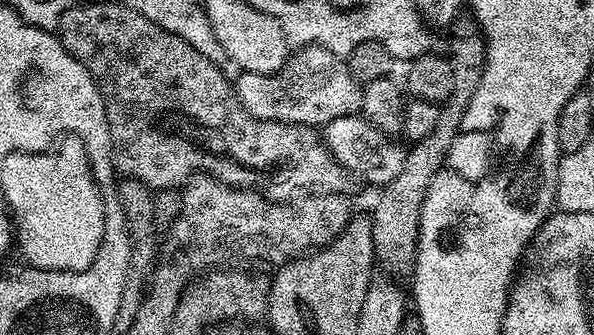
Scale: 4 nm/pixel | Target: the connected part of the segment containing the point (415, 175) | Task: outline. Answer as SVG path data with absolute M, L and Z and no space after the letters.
M469 16L460 17L451 28L453 35L449 38L447 57L452 62L454 83L451 92L446 96L439 112L439 120L423 140L412 143L400 169L399 176L391 180L380 191L377 203L373 206L371 219L374 232L374 252L378 263L385 263L389 270L401 274L412 267L417 256L417 237L421 227L423 200L427 196L427 188L431 188L431 180L435 180L435 172L445 165L447 152L451 152L451 144L455 144L455 136L460 132L463 116L469 107L471 96L475 96L475 88L479 88L479 80L485 67L485 37L476 21Z

